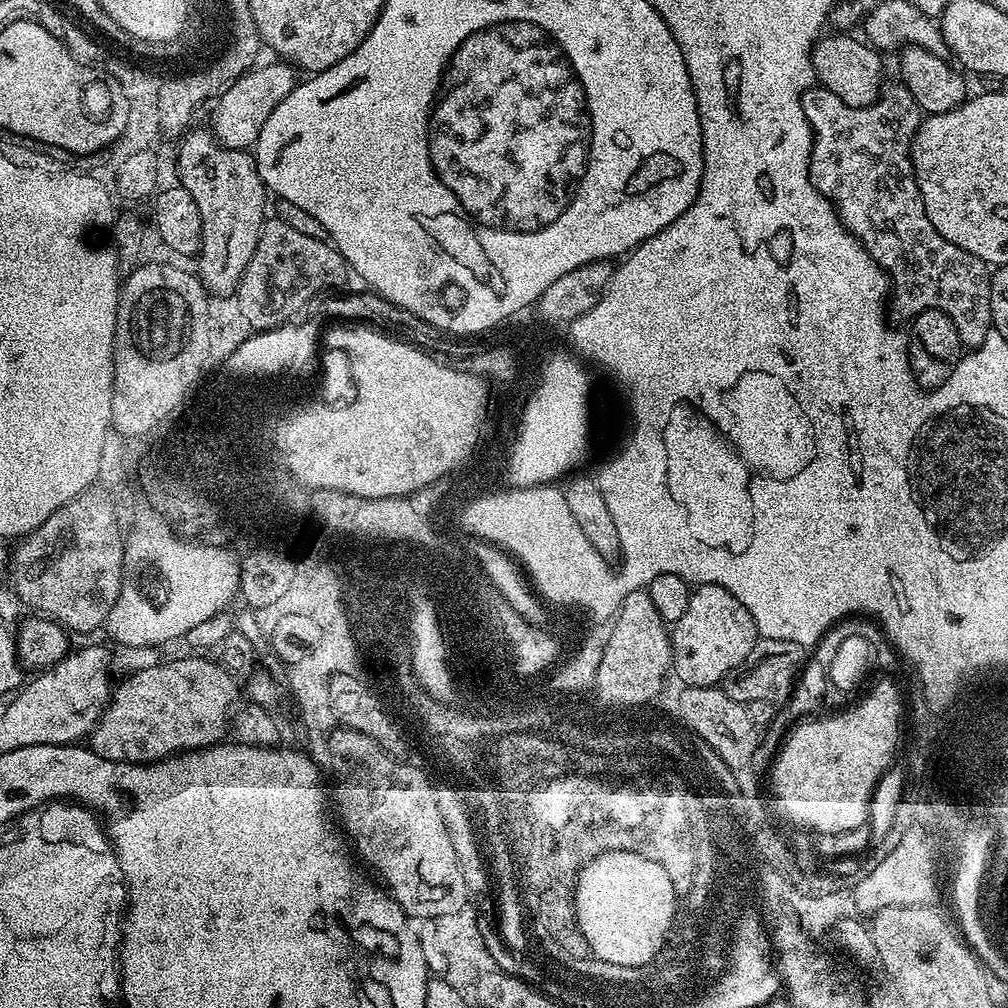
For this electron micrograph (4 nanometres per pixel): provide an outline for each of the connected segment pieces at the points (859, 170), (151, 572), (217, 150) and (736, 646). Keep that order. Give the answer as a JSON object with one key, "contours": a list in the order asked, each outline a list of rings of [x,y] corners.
{"contours":[[[[896,82],[893,88],[885,87],[870,106],[846,106],[838,94],[819,86],[807,88],[800,97],[806,122],[812,128],[812,153],[808,163],[808,177],[817,192],[836,208],[840,220],[862,242],[862,246],[888,274],[890,281],[890,308],[900,316],[915,318],[928,308],[942,310],[954,322],[960,343],[971,350],[982,346],[994,321],[990,310],[990,282],[992,272],[982,258],[974,258],[970,250],[954,246],[938,230],[924,212],[922,194],[916,176],[912,173],[912,137],[920,128],[922,113],[914,102],[910,90]]],[[[160,532],[159,534],[141,534],[136,536],[128,548],[127,553],[128,572],[130,576],[124,582],[123,597],[116,604],[116,609],[112,612],[111,623],[106,627],[106,634],[116,644],[121,644],[124,648],[152,648],[155,644],[164,644],[167,640],[177,640],[185,636],[190,630],[194,630],[194,626],[199,626],[202,622],[206,622],[206,618],[214,618],[221,615],[225,611],[224,608],[232,599],[237,598],[241,591],[240,575],[236,573],[236,564],[228,552],[216,551],[215,548],[191,548],[181,547],[176,540],[171,539],[168,534]]],[[[193,127],[184,132],[176,153],[179,187],[194,198],[202,214],[202,242],[198,253],[198,277],[213,297],[235,293],[242,274],[254,258],[260,231],[266,219],[266,189],[258,174],[255,155],[243,148],[228,148],[211,131]]],[[[702,584],[692,588],[690,603],[686,605],[686,614],[682,614],[682,618],[678,618],[678,622],[671,625],[670,639],[672,668],[674,676],[681,680],[679,683],[689,688],[711,688],[719,685],[724,676],[730,674],[734,666],[738,666],[738,662],[746,659],[746,654],[754,650],[758,637],[754,618],[750,618],[750,610],[746,610],[746,606],[742,606],[742,602],[738,602],[738,598],[730,594],[730,590],[726,590],[721,584]]]]}

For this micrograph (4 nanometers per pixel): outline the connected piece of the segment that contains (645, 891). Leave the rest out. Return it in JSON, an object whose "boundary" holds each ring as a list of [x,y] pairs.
{"boundary":[[[626,851],[602,852],[588,861],[575,876],[575,905],[577,924],[590,950],[602,963],[617,963],[618,966],[642,967],[650,964],[653,951],[662,938],[671,912],[676,910],[678,893],[670,880],[670,874],[650,858]]]}

